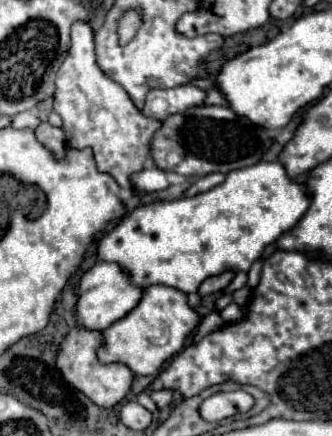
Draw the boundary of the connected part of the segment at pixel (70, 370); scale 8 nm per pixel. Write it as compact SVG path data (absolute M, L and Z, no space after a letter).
M73 328L65 340L59 346L57 354L57 368L61 370L63 378L83 392L89 400L93 400L101 408L113 408L117 402L121 402L127 392L131 390L133 382L133 372L117 362L117 364L101 364L97 360L97 348L103 344L103 334L99 330L87 330L87 328Z

